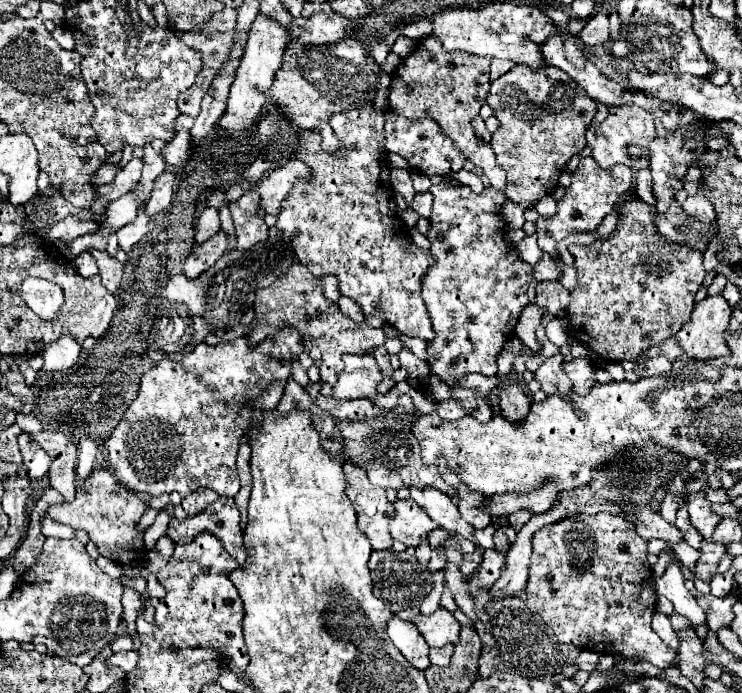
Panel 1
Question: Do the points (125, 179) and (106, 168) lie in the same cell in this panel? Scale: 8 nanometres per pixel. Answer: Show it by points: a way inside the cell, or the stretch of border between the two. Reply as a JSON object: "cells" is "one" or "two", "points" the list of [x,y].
{"cells":"two","points":[[98,188],[100,186],[112,183],[112,180],[114,180],[116,174],[121,170]]}

